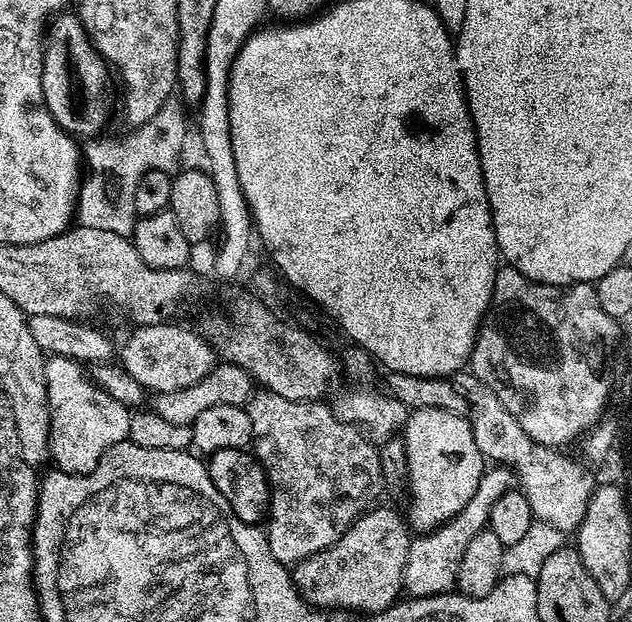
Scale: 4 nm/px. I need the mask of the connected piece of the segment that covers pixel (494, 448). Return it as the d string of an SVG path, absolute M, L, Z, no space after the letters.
M471 371L457 372L454 383L468 397L474 442L478 442L478 450L484 455L485 461L512 469L518 479L519 491L526 494L526 502L530 502L535 519L550 522L550 526L565 534L575 533L592 497L594 481L588 469L591 467L572 456L563 456L563 451L534 442L530 434L518 426L514 414L510 414L510 410L506 410L506 406L502 406L502 402L498 402L493 392L487 391Z

